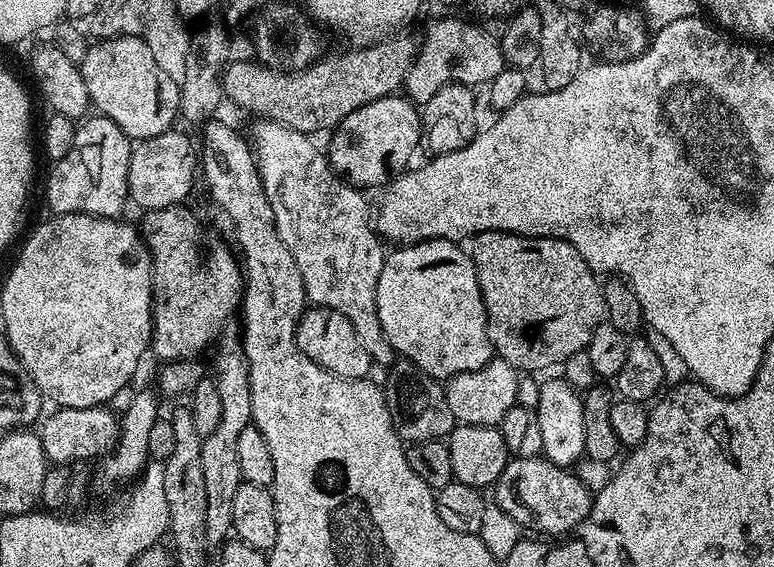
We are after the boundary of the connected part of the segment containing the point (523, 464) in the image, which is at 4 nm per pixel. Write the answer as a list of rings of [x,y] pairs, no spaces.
[[[543,455],[509,459],[494,485],[494,504],[513,519],[521,529],[545,532],[552,538],[564,538],[575,533],[590,514],[594,493],[577,479],[575,471],[559,468]]]

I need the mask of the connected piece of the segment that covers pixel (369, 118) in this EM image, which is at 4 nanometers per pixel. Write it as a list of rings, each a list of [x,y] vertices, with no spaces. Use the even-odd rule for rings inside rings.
[[[407,95],[383,96],[354,110],[354,114],[346,114],[330,139],[326,155],[336,175],[361,190],[369,190],[375,184],[383,185],[390,174],[399,174],[413,163],[412,155],[422,144],[422,112]]]

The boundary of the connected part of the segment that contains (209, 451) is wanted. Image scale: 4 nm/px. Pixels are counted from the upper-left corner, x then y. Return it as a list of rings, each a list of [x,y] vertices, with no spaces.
[[[239,351],[224,352],[220,356],[220,373],[214,377],[218,398],[222,398],[222,418],[214,434],[202,440],[202,475],[206,477],[206,538],[209,545],[220,546],[233,535],[232,515],[234,494],[242,482],[242,470],[238,466],[238,437],[252,423],[248,366]]]

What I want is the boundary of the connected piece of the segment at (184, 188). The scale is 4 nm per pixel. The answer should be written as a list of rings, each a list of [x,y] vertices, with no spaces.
[[[169,130],[163,132],[162,134],[158,134],[157,136],[155,136],[154,138],[150,138],[149,140],[139,141],[139,143],[137,143],[135,147],[133,147],[132,157],[130,158],[130,170],[128,171],[128,194],[131,203],[133,205],[136,203],[137,206],[140,207],[140,210],[151,210],[154,208],[169,208],[170,206],[174,206],[175,204],[183,205],[185,201],[187,201],[184,199],[187,198],[188,191],[190,191],[192,188],[192,170],[193,169],[196,170],[198,164],[197,161],[195,160],[194,152],[192,156],[192,150],[190,148],[190,144],[187,138],[184,137],[182,133],[176,131],[177,130]]]

